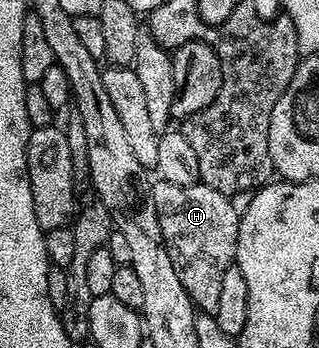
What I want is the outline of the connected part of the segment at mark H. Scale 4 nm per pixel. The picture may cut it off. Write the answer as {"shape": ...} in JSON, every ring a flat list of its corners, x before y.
{"shape":[[156,179,150,185,149,191,153,206,157,210,157,218,161,222,163,245,167,248,169,262,173,262,173,270,177,270,177,278,181,278,181,286,185,286,185,294,189,294,192,304,200,313,214,314,221,295,221,278,225,270,235,264,241,213,233,210,231,197,222,196,220,192,202,182,193,186,173,186,173,182]]}

